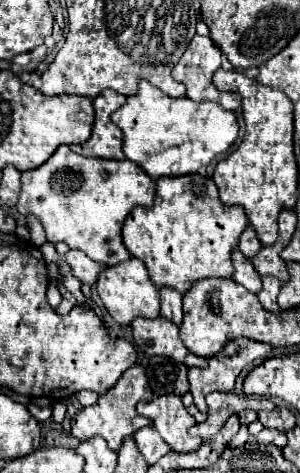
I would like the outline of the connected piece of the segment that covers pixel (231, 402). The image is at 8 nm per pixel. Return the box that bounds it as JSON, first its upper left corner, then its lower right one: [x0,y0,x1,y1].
[189,392,249,440]

